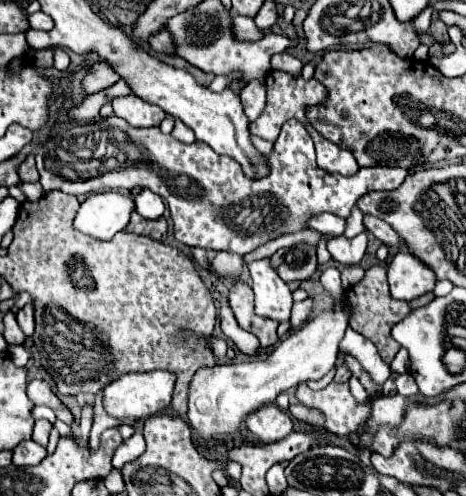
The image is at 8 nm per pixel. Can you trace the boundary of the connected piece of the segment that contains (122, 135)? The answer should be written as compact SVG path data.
M111 115L103 121L95 121L89 125L73 125L57 135L53 135L45 145L37 149L37 169L41 175L41 185L45 191L59 189L69 195L85 195L99 191L103 187L115 189L133 189L133 187L149 187L151 191L159 193L169 209L171 219L175 225L175 239L193 245L193 247L205 247L205 249L225 249L239 255L251 253L257 247L265 245L267 241L273 241L281 235L297 233L307 227L307 219L313 219L319 213L333 213L339 217L349 217L351 209L355 207L355 201L365 195L367 191L387 191L395 189L403 183L408 170L401 167L364 167L359 169L353 177L343 177L339 173L327 173L317 167L315 163L315 149L313 139L307 133L305 125L291 119L283 125L279 139L273 145L273 151L265 155L269 173L263 179L251 179L243 175L243 169L239 163L223 161L223 157L215 155L207 143L195 141L191 145L185 145L171 135L163 135L159 127L147 127L147 129L135 129L127 121Z

